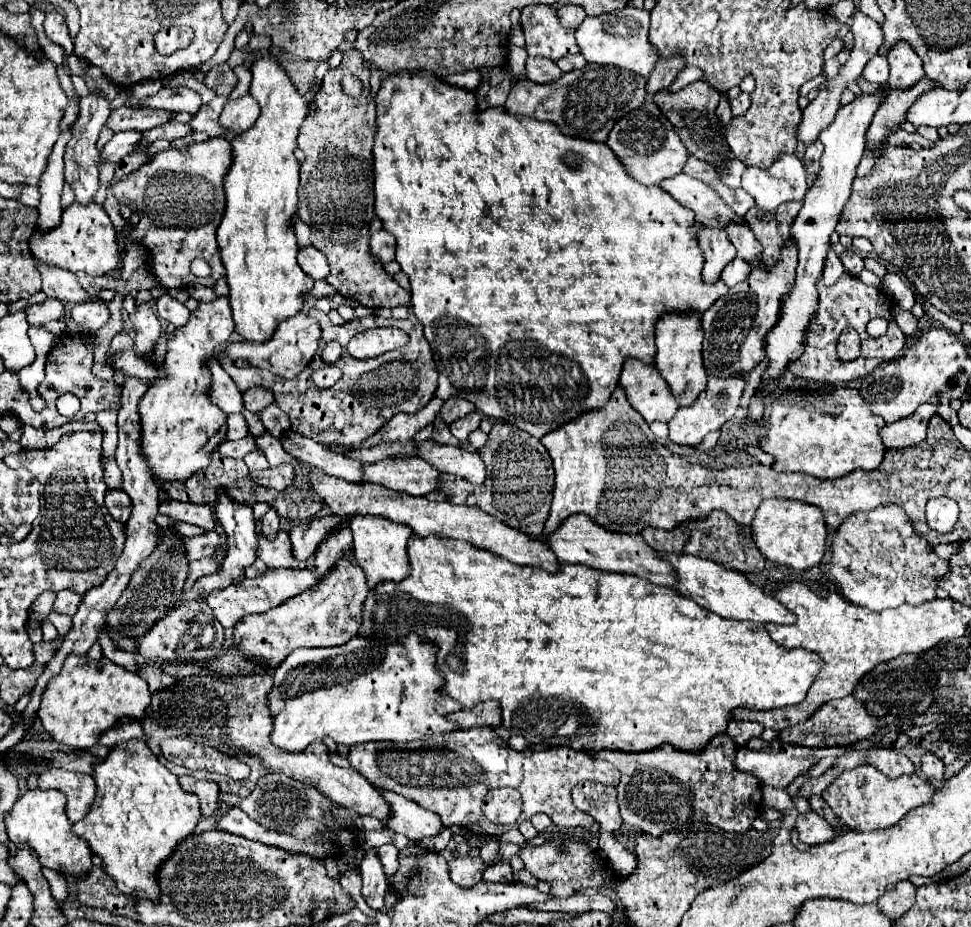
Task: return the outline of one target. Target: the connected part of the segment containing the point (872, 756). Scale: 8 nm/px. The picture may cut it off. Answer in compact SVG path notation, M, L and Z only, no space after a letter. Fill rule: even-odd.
M873 746L867 750L865 762L875 766L883 774L887 774L889 778L897 778L899 774L913 774L915 772L913 762L907 756L903 756L901 752L897 752L895 748Z

